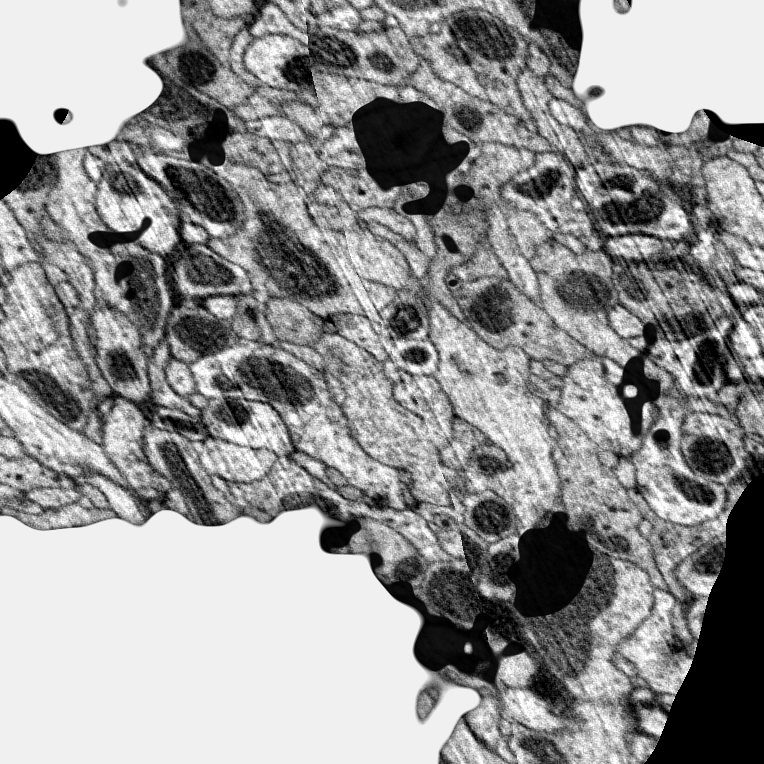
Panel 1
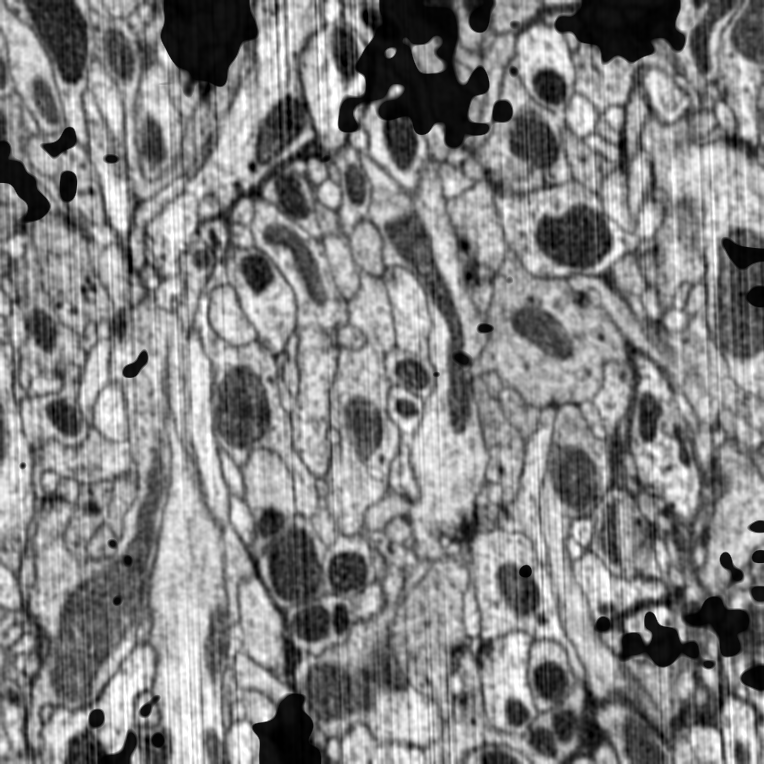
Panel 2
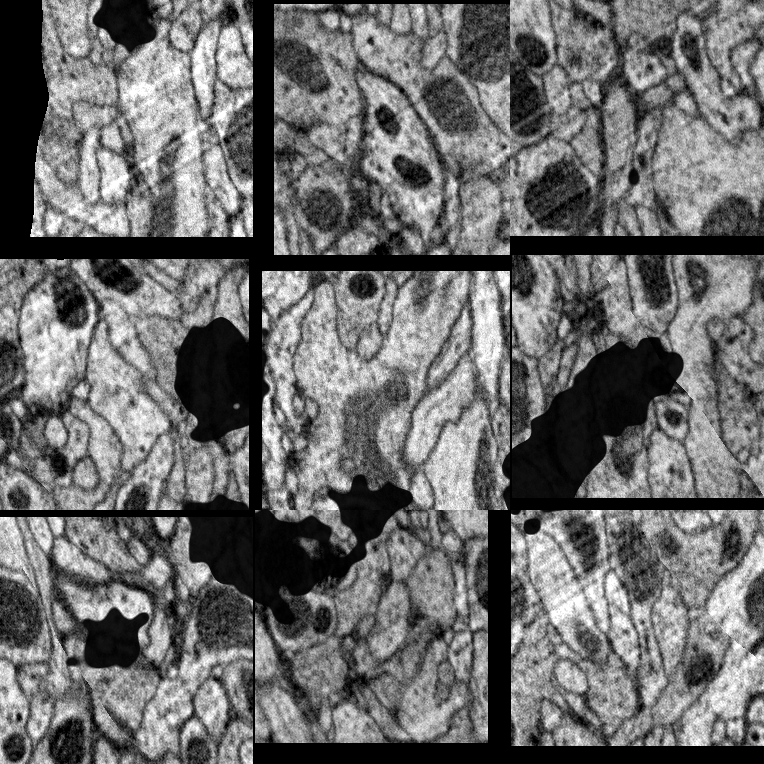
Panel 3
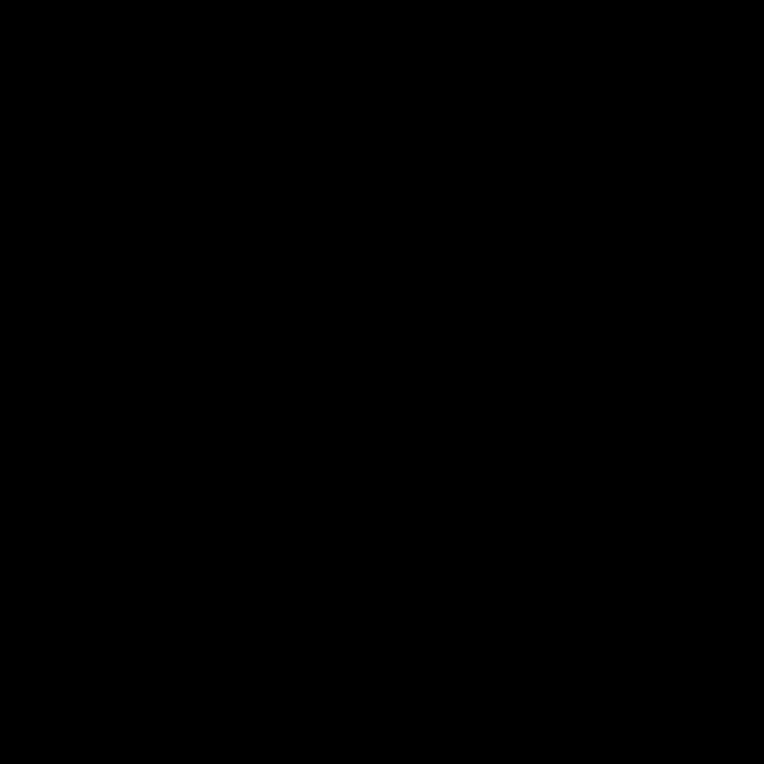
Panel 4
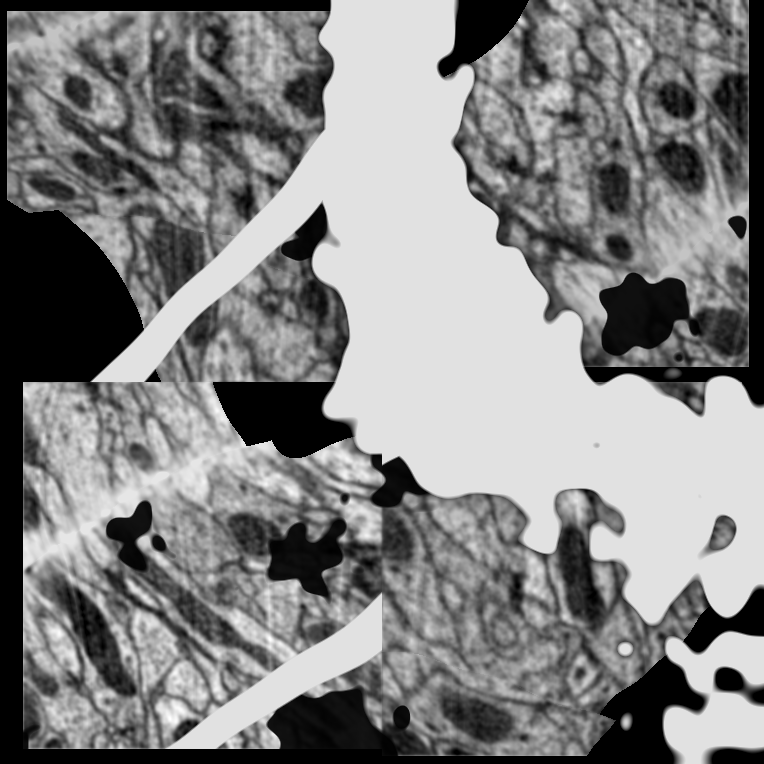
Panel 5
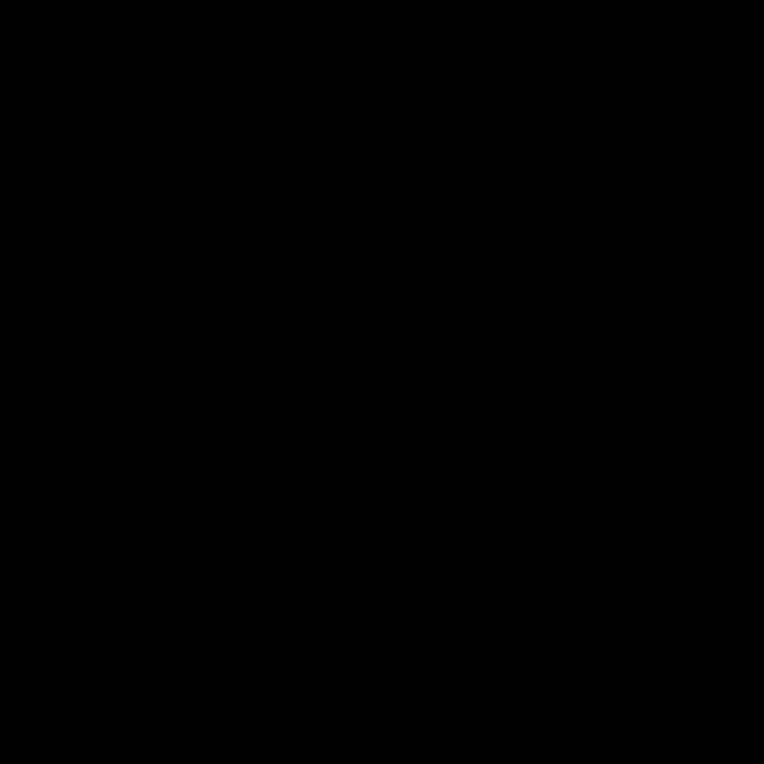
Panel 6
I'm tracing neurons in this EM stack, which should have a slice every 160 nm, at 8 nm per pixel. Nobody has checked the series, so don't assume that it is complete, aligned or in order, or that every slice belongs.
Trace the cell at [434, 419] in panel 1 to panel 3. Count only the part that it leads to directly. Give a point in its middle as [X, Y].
[618, 493]

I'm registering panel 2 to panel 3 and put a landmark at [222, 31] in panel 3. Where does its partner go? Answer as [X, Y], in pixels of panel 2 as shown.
[212, 287]

